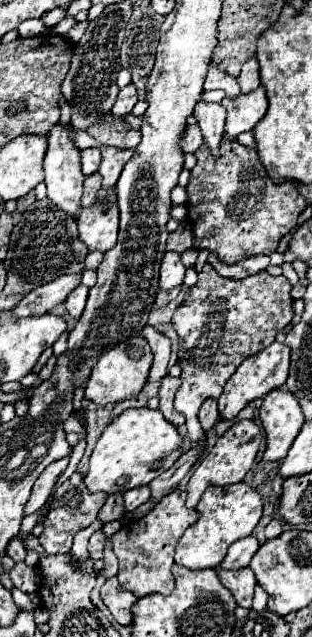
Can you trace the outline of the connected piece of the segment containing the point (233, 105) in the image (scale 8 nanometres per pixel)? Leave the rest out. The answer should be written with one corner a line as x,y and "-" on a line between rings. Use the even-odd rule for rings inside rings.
258,87
258,89
250,91
250,93
246,93
246,95
240,93
236,99
228,99
228,97
222,99
222,105
224,105
224,109
228,111
228,117
226,117
226,137
232,141
232,139
236,139
240,133
254,129
254,125
264,117
264,113
266,113
266,109
268,109
268,99
266,99
264,87

